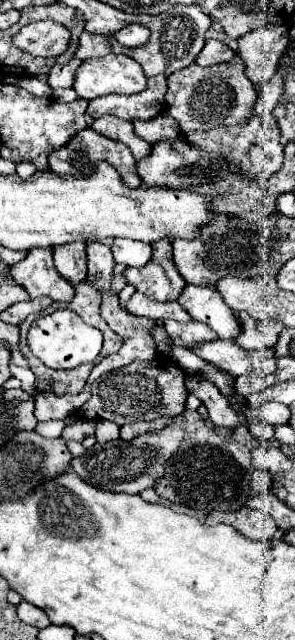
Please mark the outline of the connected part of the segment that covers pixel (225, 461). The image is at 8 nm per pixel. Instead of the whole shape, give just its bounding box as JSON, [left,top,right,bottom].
[120,411,273,513]

